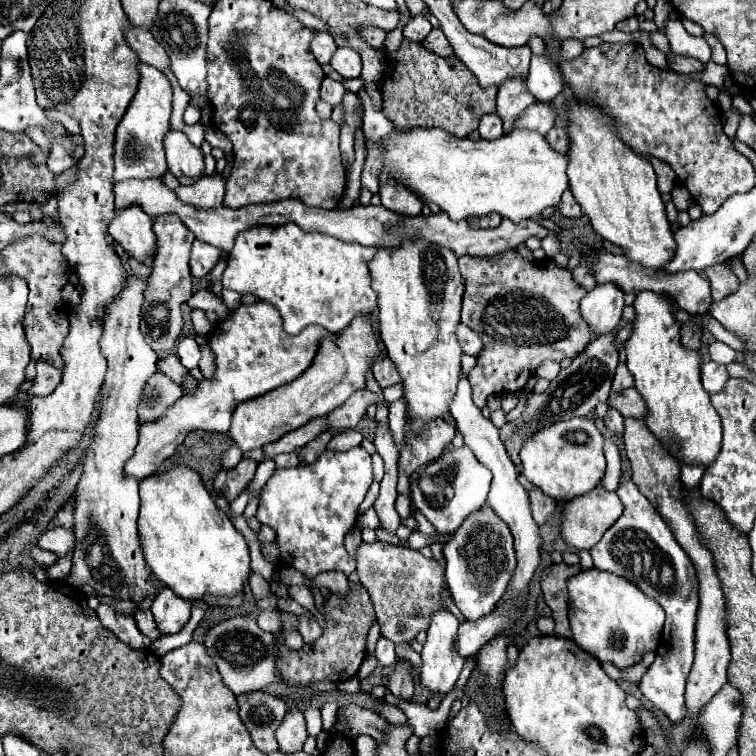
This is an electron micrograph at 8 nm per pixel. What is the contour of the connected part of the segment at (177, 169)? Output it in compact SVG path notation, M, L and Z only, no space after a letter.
M170 130L164 144L166 144L168 170L178 178L180 184L190 186L204 176L202 152L188 140L184 132Z

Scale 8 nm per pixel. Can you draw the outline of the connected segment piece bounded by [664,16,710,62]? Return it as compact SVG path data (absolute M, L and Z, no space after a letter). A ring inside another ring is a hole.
M668 16L664 24L664 34L670 42L670 50L678 56L692 56L702 62L710 60L710 46L704 38L696 38L686 32L682 20L678 16Z

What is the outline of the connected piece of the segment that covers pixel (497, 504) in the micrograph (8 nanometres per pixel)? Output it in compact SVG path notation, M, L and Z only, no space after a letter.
M462 378L458 382L458 390L456 390L456 396L450 404L450 414L452 418L456 420L456 428L464 434L464 442L472 448L472 452L476 454L476 458L486 466L490 468L490 472L494 474L494 480L492 480L492 488L490 488L490 494L488 494L488 500L486 504L490 508L494 508L494 512L510 526L512 530L512 536L514 536L514 552L516 552L516 568L514 568L514 574L512 574L512 580L502 596L502 600L510 600L510 598L518 598L518 600L524 600L526 594L528 594L528 584L540 564L540 532L538 532L538 524L534 522L532 518L532 512L530 512L530 502L528 502L528 492L524 490L524 486L516 480L518 472L516 472L516 466L512 464L510 456L506 454L506 448L504 444L500 442L500 436L498 436L498 428L492 424L490 418L484 418L480 408L472 402L472 388L468 384L466 378Z

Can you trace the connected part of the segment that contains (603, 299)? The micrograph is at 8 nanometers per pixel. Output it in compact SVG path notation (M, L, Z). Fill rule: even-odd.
M598 284L590 290L580 304L584 320L590 324L594 336L608 334L616 328L622 318L624 292L614 284Z

